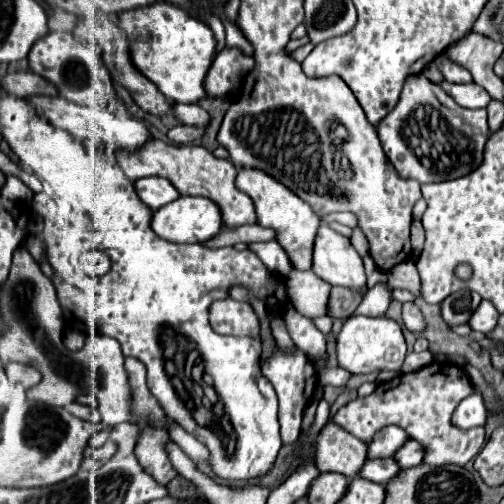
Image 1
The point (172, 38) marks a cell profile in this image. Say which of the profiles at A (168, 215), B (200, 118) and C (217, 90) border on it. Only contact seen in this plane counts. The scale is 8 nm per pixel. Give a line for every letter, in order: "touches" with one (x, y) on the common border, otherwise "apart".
A: apart
B: touches (185, 103)
C: touches (206, 75)

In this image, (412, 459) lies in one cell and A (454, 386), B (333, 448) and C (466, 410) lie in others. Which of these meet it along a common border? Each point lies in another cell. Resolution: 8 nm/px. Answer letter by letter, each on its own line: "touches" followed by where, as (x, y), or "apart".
A: touches (420, 446)
B: apart
C: apart

